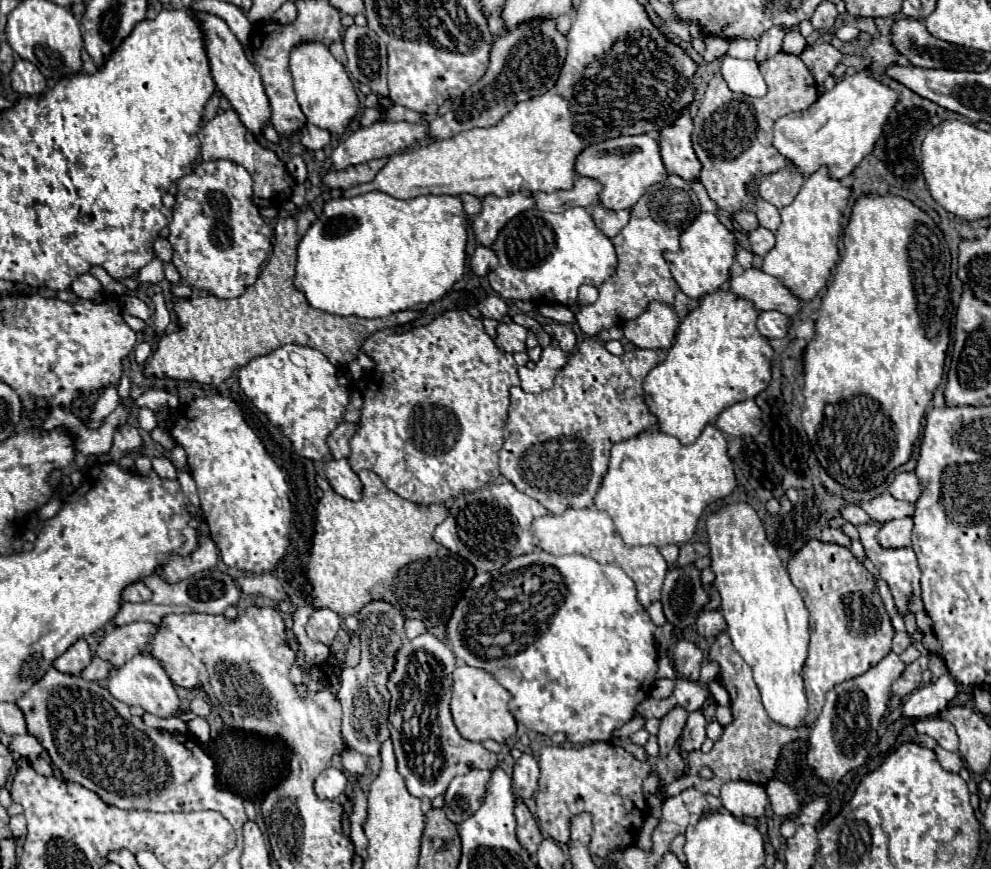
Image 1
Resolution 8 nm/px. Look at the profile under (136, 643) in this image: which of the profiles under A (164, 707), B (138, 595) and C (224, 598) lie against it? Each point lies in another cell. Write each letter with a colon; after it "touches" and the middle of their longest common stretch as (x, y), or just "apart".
A: touches (128, 660)
B: apart
C: touches (135, 621)

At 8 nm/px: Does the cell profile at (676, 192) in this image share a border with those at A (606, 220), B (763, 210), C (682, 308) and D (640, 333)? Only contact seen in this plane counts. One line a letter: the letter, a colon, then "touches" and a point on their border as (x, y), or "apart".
A: touches (624, 226)
B: apart
C: touches (673, 297)
D: touches (645, 309)

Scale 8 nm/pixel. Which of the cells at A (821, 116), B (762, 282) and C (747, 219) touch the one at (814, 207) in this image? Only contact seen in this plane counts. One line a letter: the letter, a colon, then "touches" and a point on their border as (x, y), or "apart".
A: touches (827, 172)
B: touches (782, 284)
C: apart

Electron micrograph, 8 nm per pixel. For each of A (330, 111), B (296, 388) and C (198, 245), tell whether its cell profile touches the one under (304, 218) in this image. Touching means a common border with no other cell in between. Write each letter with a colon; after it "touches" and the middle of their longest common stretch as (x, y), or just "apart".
A: apart
B: touches (294, 344)
C: touches (248, 286)

